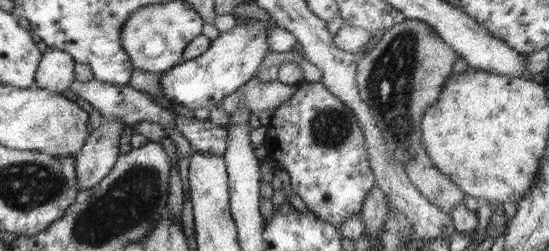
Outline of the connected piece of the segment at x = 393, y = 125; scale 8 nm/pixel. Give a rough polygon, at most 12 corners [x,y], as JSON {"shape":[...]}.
{"shape":[[406,18],[360,58],[360,96],[390,160],[448,214],[466,193],[420,121],[458,53]]}

